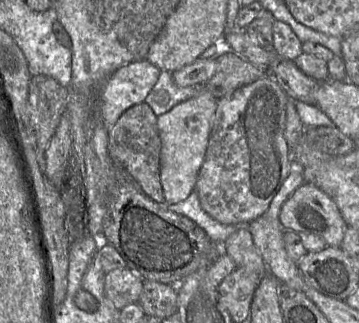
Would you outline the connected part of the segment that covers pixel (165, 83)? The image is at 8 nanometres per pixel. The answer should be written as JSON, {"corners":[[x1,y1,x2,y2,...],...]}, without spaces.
{"corners":[[162,70,144,102,151,107,156,116,160,116,180,102,197,96,199,87,201,86,179,87,173,81,172,72]]}

